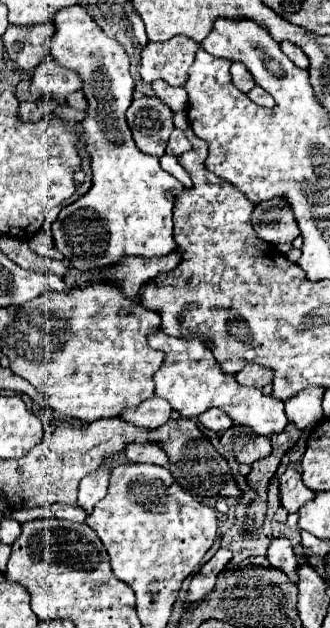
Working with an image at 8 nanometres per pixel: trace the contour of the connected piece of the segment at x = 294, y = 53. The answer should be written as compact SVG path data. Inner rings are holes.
M282 41L280 47L282 47L282 51L290 57L290 61L292 61L294 65L298 65L300 69L308 69L308 57L306 57L306 53L304 53L298 45L292 45L290 41Z

